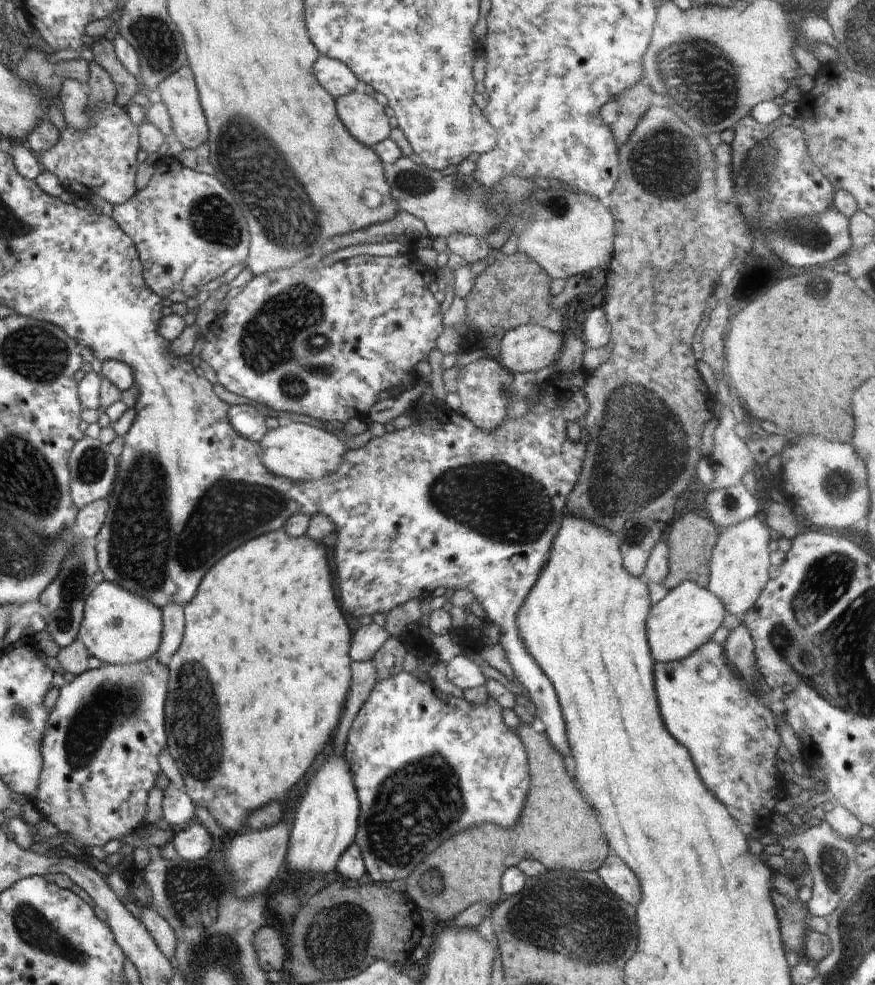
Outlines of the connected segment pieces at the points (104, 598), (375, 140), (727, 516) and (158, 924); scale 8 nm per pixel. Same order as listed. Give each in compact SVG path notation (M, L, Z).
M104 580L86 597L77 638L85 644L90 656L99 658L102 663L136 665L157 656L162 633L163 612L159 606L118 583Z
M360 88L336 98L336 108L342 124L348 128L348 132L362 142L364 146L374 148L379 142L391 136L389 117L385 115L384 108L374 97L362 92Z
M742 484L712 490L705 499L710 519L720 530L751 519L762 508L761 502Z
M139 906L142 914L142 924L153 936L156 946L166 958L175 956L177 936L175 930L150 906Z

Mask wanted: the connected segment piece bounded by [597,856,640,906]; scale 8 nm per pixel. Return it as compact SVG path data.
M608 856L597 870L602 882L618 894L624 902L636 906L640 902L640 884L632 870L618 858L618 856Z

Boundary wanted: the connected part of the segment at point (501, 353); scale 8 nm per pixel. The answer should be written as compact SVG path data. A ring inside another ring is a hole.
M528 323L517 326L500 339L497 358L506 371L513 376L518 373L535 372L544 375L547 366L554 365L560 358L564 340L561 331L555 331L538 324Z

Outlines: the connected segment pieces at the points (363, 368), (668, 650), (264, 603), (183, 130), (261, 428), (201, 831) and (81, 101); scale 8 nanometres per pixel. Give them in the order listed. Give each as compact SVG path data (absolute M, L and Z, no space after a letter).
M403 254L395 257L377 257L371 255L357 255L343 261L336 262L324 268L311 269L300 263L288 269L274 270L254 276L244 286L244 290L235 298L232 298L224 312L219 314L218 319L209 328L206 335L200 336L200 342L195 357L208 362L217 372L217 377L222 386L228 392L234 392L238 396L246 396L252 402L260 402L275 410L290 412L290 414L306 414L322 420L342 426L350 418L367 420L370 407L378 400L377 396L382 390L390 390L392 386L404 382L413 382L417 378L414 366L436 348L436 341L439 334L445 327L442 324L440 304L434 298L433 293L428 289L428 280L423 264L416 260L408 260Z
M693 580L682 581L676 588L671 591L668 590L665 598L651 605L650 614L646 621L646 638L653 660L667 663L689 657L694 651L700 649L702 645L712 640L712 635L720 628L727 614L728 612L722 601L707 588L698 586Z
M284 528L260 535L256 540L242 544L238 550L224 556L210 572L202 578L194 598L183 606L185 627L182 646L167 662L170 680L165 700L165 733L169 753L184 781L184 790L194 806L206 808L224 830L234 832L242 826L248 813L272 801L285 804L287 792L304 779L314 758L326 748L330 736L341 719L341 712L351 685L351 666L354 662L349 655L351 645L350 629L345 615L334 596L330 567L326 561L326 549L321 541L315 541L307 534L291 537Z
M179 68L160 83L158 92L173 122L172 140L184 144L185 149L204 144L208 125L192 72Z
M234 405L228 409L230 424L244 438L259 442L269 431L266 427L266 417L252 406Z
M195 820L177 830L172 842L179 857L189 861L204 858L212 849L212 836L204 825Z
M66 78L62 82L59 98L67 126L76 132L86 131L90 122L85 113L88 101L86 87L78 80Z

